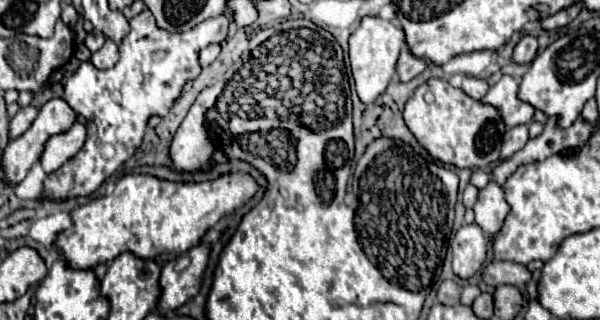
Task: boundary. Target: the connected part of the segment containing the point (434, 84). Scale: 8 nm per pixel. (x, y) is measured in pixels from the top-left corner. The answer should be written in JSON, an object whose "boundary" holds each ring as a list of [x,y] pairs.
{"boundary":[[[430,78],[428,82],[424,82],[422,86],[414,90],[414,96],[406,102],[406,108],[404,108],[404,122],[408,130],[416,136],[420,146],[426,148],[432,158],[444,164],[454,164],[458,168],[482,168],[484,170],[492,162],[500,160],[500,140],[506,128],[496,108],[470,98],[464,90],[450,86],[442,78]]]}

